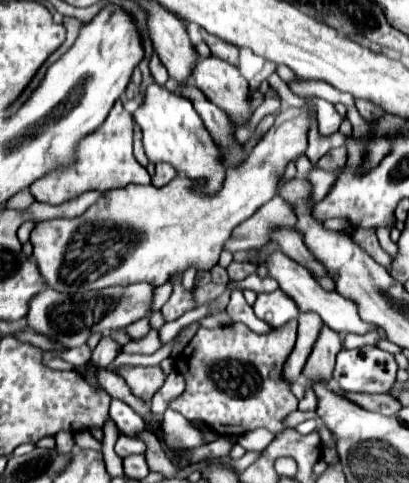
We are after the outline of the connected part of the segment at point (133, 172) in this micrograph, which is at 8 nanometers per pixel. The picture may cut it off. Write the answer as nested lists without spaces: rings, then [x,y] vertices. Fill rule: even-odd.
[[[117,101],[113,105],[109,117],[105,119],[105,123],[79,143],[77,165],[73,165],[69,169],[57,169],[57,171],[37,179],[29,187],[29,191],[41,203],[59,205],[59,203],[69,201],[85,191],[91,191],[91,189],[111,191],[117,187],[127,187],[129,183],[149,185],[151,177],[149,177],[147,169],[141,167],[137,163],[137,159],[133,157],[133,117],[131,117],[131,113],[127,113],[123,109],[123,103]]]

